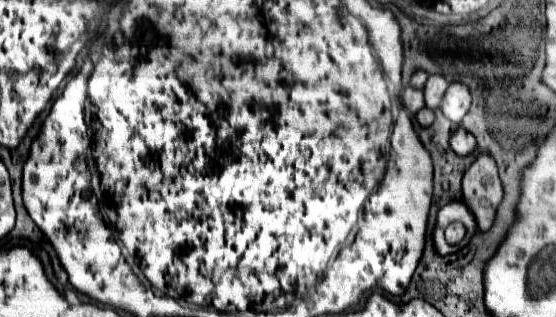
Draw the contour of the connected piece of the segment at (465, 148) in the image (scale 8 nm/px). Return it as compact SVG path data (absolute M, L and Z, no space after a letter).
M462 126L456 130L456 134L452 134L450 144L452 144L454 152L460 152L460 156L466 156L476 150L476 138L468 130L464 130Z

